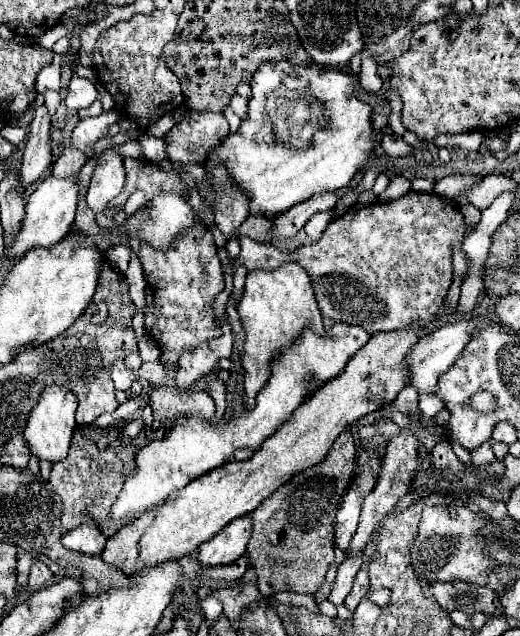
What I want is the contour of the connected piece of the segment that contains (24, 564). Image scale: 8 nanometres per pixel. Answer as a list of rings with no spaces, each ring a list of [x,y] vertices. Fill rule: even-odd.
[[[24,554],[24,556],[20,556],[18,558],[18,582],[24,586],[24,584],[28,584],[28,572],[30,572],[30,566],[36,562],[36,558],[34,556],[30,556],[30,554]]]

